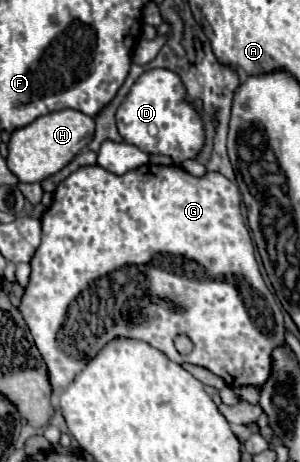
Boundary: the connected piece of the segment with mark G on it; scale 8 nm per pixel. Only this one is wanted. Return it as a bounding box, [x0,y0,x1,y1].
[20,164,284,400]

